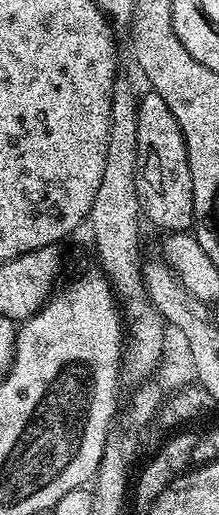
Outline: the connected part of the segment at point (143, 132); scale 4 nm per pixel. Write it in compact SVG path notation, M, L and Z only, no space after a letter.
M153 92L141 95L138 104L138 167L136 192L140 200L143 219L165 232L186 232L194 224L194 193L192 172L188 168L188 152L180 124L172 116L172 108Z

